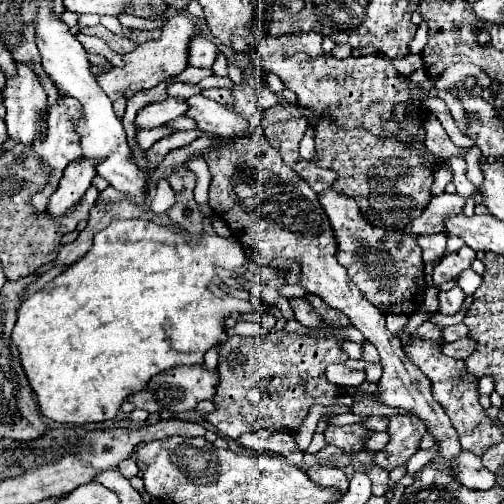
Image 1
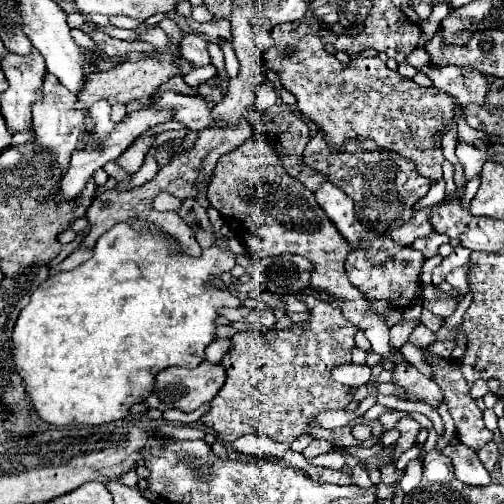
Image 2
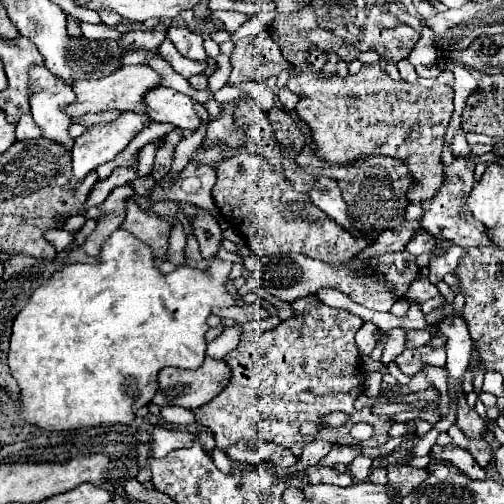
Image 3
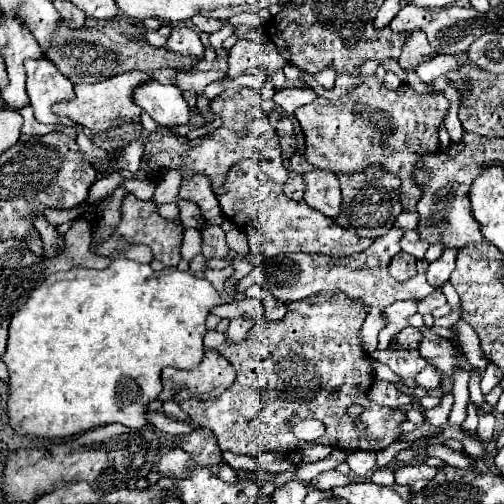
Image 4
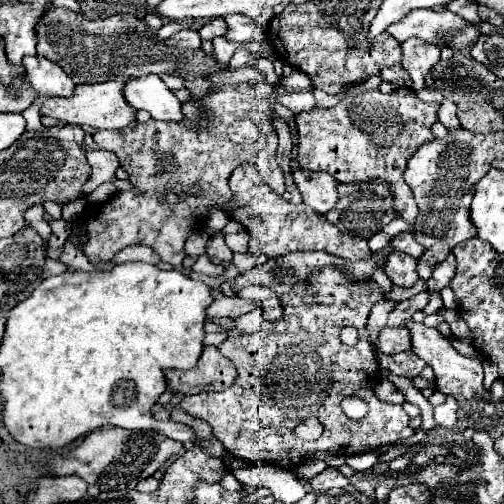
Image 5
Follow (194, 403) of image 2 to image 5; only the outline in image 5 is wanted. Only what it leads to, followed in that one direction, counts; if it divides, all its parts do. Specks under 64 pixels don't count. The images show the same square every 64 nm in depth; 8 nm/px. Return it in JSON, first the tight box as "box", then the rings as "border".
{"box":[164,346,236,396],"border":[[[204,346],[198,364],[192,370],[164,370],[164,376],[172,394],[188,396],[226,390],[236,380],[236,368],[218,352],[218,348]]]}

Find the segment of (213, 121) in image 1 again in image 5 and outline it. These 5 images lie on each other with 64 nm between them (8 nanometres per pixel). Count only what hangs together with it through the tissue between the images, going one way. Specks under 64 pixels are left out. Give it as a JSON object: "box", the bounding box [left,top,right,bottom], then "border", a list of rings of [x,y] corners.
{"box":[124,74,184,120],"border":[[[148,74],[144,78],[130,78],[124,86],[124,96],[132,108],[150,112],[154,120],[184,120],[182,102],[170,88],[166,88],[166,84],[156,74]]]}

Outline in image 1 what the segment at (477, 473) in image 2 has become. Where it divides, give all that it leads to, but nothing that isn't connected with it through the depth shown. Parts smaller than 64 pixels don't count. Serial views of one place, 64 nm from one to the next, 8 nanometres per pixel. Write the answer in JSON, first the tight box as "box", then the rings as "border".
{"box":[456,452,496,490],"border":[[[462,452],[462,456],[456,460],[456,466],[460,470],[460,474],[456,472],[456,476],[460,478],[460,484],[464,484],[466,488],[488,490],[496,484],[496,476],[482,466],[482,460],[478,456],[470,452]]]}

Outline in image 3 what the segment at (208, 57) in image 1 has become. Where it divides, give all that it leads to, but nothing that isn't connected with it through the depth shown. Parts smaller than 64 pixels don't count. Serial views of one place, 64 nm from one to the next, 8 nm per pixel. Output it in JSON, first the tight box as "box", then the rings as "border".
{"box":[168,28,208,62],"border":[[[168,28],[168,38],[172,40],[172,44],[176,46],[176,50],[190,60],[196,62],[206,62],[208,56],[204,52],[204,40],[200,34],[188,30],[188,28]]]}

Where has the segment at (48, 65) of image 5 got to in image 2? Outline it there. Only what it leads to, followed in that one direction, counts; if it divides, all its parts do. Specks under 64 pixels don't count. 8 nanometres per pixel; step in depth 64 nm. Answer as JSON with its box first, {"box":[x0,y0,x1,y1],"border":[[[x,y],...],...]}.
{"box":[32,74,86,174],"border":[[[52,74],[44,76],[44,84],[42,84],[42,92],[44,92],[44,100],[32,104],[32,116],[34,116],[34,142],[40,144],[42,148],[48,148],[54,156],[56,162],[62,170],[62,174],[68,170],[70,164],[70,156],[80,150],[80,142],[86,136],[86,126],[84,126],[84,110],[76,110],[74,102],[78,100],[72,92],[68,92],[68,88],[64,88]]]}

